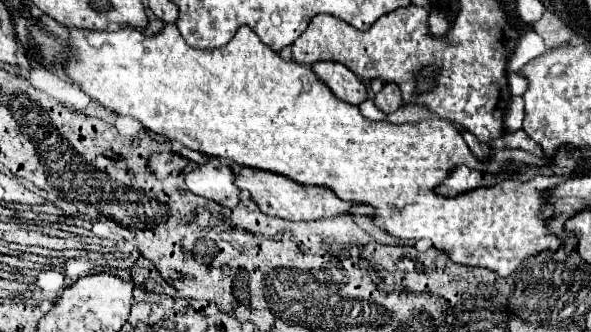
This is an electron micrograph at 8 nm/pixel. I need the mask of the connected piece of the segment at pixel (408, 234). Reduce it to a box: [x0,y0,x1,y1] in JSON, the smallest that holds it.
[63,23,561,277]

